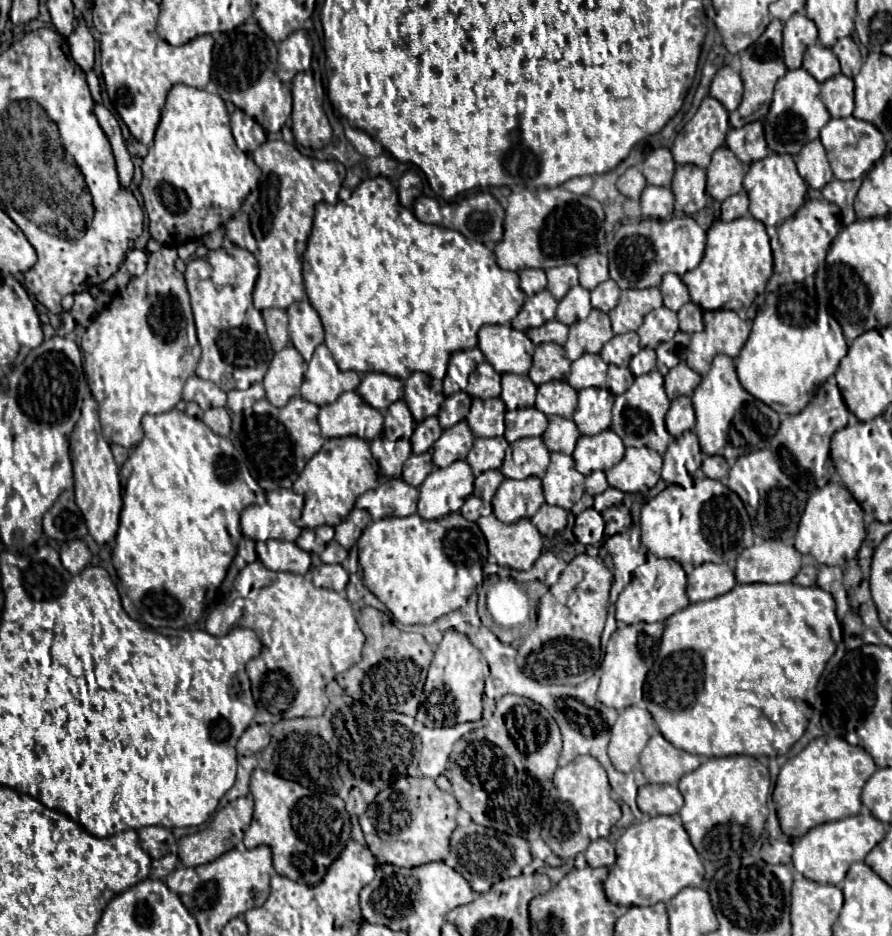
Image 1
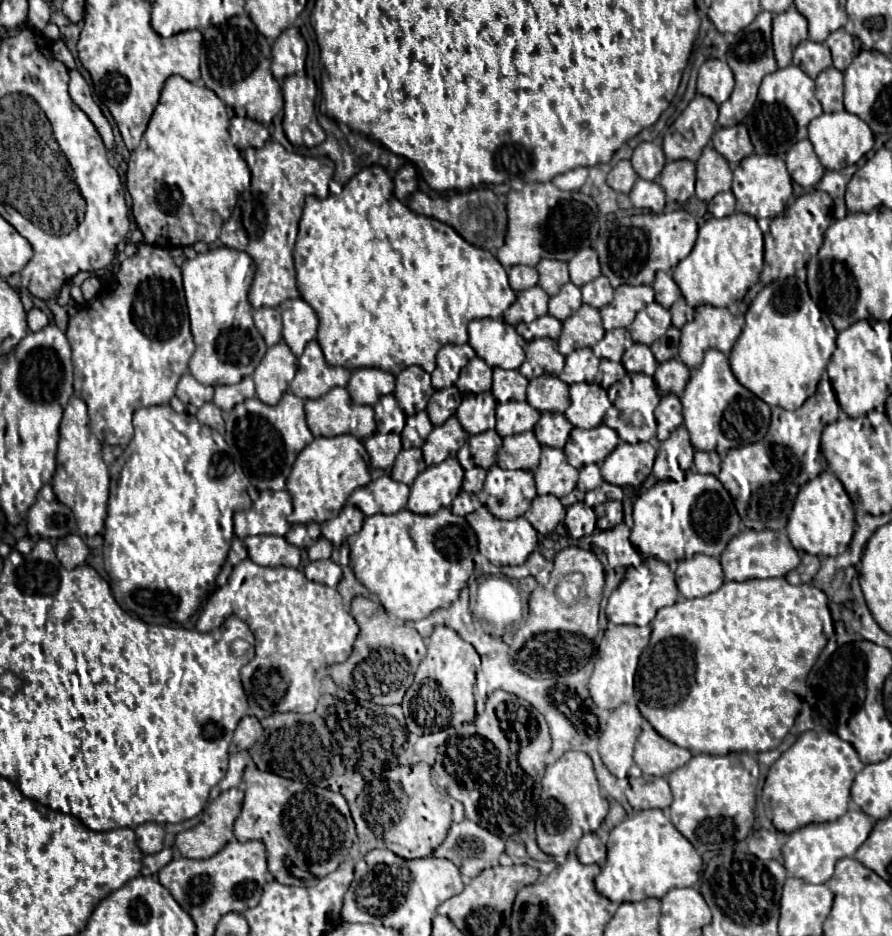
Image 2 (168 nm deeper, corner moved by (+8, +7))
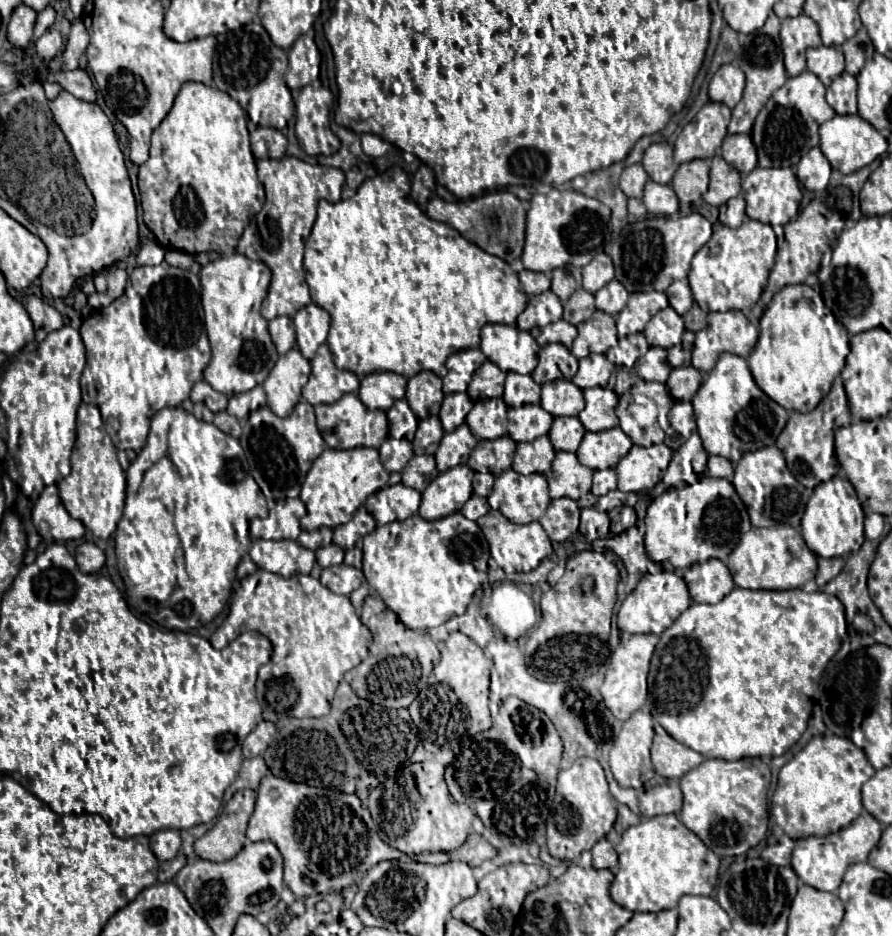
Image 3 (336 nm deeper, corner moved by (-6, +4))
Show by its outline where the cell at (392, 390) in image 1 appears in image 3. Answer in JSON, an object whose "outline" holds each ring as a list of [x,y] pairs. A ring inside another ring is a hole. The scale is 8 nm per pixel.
{"outline":[[[370,373],[362,379],[358,397],[368,409],[388,411],[394,401],[402,399],[406,393],[406,377],[398,373]]]}

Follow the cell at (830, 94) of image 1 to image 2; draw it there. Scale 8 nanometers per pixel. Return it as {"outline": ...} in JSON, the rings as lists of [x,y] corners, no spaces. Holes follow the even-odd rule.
{"outline":[[[828,68],[816,78],[816,98],[820,100],[824,112],[844,110],[844,75],[836,68]]]}

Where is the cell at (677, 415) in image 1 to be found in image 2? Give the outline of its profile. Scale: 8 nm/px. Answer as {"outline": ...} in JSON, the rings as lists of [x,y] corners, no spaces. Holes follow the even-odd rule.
{"outline":[[[664,394],[660,398],[660,404],[654,410],[656,422],[658,422],[658,440],[666,440],[678,426],[682,426],[682,404],[678,396]]]}

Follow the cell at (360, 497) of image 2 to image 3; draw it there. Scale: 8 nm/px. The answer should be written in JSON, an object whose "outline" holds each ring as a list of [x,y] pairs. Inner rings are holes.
{"outline":[[[402,483],[388,485],[366,499],[366,509],[374,515],[376,523],[384,525],[390,521],[404,521],[410,515],[418,513],[420,493]]]}

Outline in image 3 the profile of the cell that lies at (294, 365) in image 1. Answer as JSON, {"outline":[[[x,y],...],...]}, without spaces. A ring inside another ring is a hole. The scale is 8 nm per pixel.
{"outline":[[[296,347],[280,355],[274,369],[262,383],[268,395],[268,407],[278,417],[286,417],[300,401],[300,391],[306,385],[308,377],[310,377],[310,361],[306,361]]]}

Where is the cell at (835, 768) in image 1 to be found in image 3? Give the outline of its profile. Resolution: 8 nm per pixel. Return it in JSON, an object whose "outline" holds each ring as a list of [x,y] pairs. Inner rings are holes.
{"outline":[[[816,735],[798,755],[794,755],[778,775],[778,787],[772,797],[770,819],[792,839],[802,839],[810,835],[830,835],[846,825],[850,825],[862,811],[862,785],[874,775],[874,767],[860,747],[856,747],[848,737],[838,735]]]}

